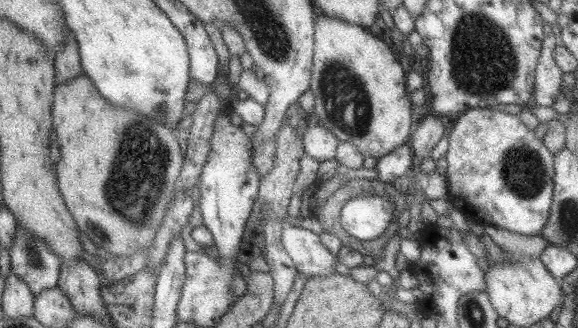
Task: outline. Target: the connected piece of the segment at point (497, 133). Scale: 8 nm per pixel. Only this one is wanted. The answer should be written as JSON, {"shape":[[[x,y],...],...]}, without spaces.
{"shape":[[[488,107],[457,114],[447,141],[444,176],[448,202],[465,218],[481,223],[482,226],[498,226],[524,236],[538,235],[552,204],[554,176],[553,154],[544,146],[543,140],[536,138],[534,131],[526,128],[517,115]]]}

